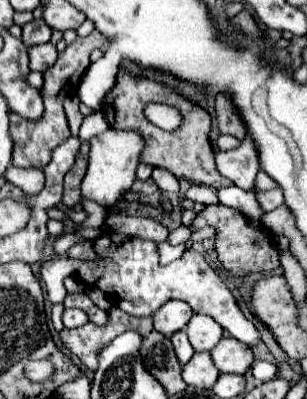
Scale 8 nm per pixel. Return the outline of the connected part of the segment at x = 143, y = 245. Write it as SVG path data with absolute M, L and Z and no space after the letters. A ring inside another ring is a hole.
M111 232L111 236L101 234L95 240L77 242L69 248L69 252L55 254L51 260L41 262L39 278L47 286L47 296L51 304L63 303L65 300L68 292L64 280L67 276L81 278L83 284L97 286L105 294L113 296L115 304L127 314L153 316L155 310L167 300L179 298L185 300L193 308L193 312L209 314L233 338L245 342L247 346L253 346L259 340L259 332L255 330L253 322L243 316L225 282L195 248L185 250L181 258L163 266L159 264L159 252L153 240L141 240L123 232Z

